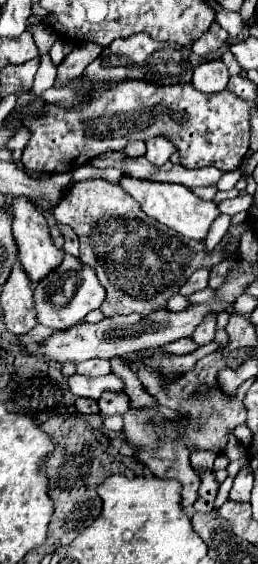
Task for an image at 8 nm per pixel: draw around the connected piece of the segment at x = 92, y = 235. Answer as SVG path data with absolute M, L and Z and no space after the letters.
M82 180L76 182L70 192L62 198L62 202L54 208L54 218L62 224L68 224L80 238L80 260L82 264L90 266L100 284L106 290L106 300L102 302L100 310L104 316L118 316L118 314L152 314L152 310L166 310L166 302L178 294L180 286L186 284L186 280L200 268L212 268L224 260L224 248L222 242L208 252L204 242L198 240L186 240L184 236L176 234L168 226L158 224L158 220L146 216L138 202L124 192L118 184L106 182L106 180Z

